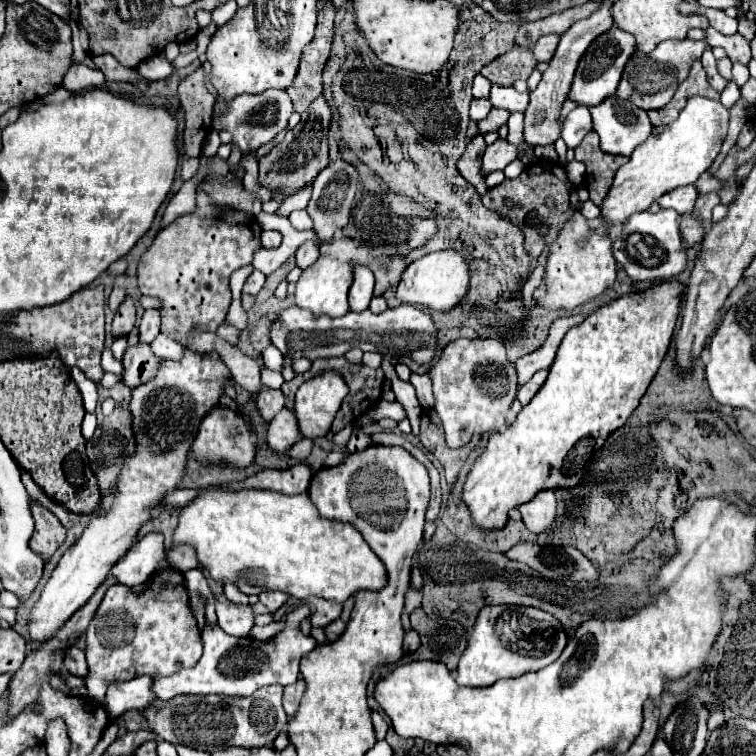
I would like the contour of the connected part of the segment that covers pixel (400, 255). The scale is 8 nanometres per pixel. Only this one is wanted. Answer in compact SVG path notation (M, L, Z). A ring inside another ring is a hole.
M410 217L408 219L410 227L408 227L408 241L404 241L402 245L394 247L394 245L370 245L370 243L360 243L356 245L354 239L338 235L334 241L330 243L322 243L320 245L320 257L318 261L304 269L298 283L296 283L296 305L302 309L310 309L316 315L330 315L330 317L342 317L350 311L348 307L348 289L354 281L354 265L366 265L374 271L376 277L376 287L374 287L374 295L384 295L388 289L396 287L398 281L402 279L402 273L406 269L406 257L426 245L436 233L438 233L438 223L436 219L418 219L418 217Z

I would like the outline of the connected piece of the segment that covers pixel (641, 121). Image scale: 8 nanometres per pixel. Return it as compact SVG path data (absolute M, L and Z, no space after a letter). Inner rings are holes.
M616 95L606 97L602 105L588 107L594 131L600 135L600 147L604 153L630 155L632 149L644 143L652 125L644 109L638 109L630 101L622 101Z

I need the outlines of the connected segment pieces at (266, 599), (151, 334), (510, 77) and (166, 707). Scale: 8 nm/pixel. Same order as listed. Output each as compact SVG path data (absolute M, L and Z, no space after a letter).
M264 591L258 597L260 597L260 603L268 607L270 613L278 611L286 603L286 599L288 599L288 595L286 593L280 593L280 591Z
M156 309L144 311L138 331L140 331L140 343L152 343L156 339L156 335L160 333L160 315Z
M512 49L482 69L482 75L498 85L512 85L516 79L528 79L538 61L530 51Z
M268 685L252 693L250 697L226 697L226 695L178 695L170 701L160 701L158 709L140 711L148 721L150 729L168 743L180 743L192 749L214 753L214 749L226 747L264 747L272 745L272 741L284 731L288 719L282 709L282 685Z

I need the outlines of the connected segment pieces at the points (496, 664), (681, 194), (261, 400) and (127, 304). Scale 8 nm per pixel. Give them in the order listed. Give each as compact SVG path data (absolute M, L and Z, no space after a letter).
M488 605L480 611L472 627L466 651L462 653L456 669L456 681L458 685L464 685L464 687L488 687L498 679L514 679L514 677L520 677L522 673L544 669L546 665L550 665L560 657L562 649L566 647L566 641L568 637L560 621L546 611L540 611L534 607L518 607L518 605Z
M686 185L686 187L678 187L678 189L662 195L662 197L658 199L658 203L660 203L662 209L672 207L672 209L676 209L680 215L684 215L684 213L690 213L690 211L692 211L696 197L698 197L698 193L696 193L694 185Z
M262 389L256 397L258 411L264 421L270 421L284 407L284 393L280 389Z
M126 299L118 311L114 313L114 321L112 321L112 337L118 339L118 337L126 337L132 327L134 327L134 317L136 317L136 301L134 299Z

